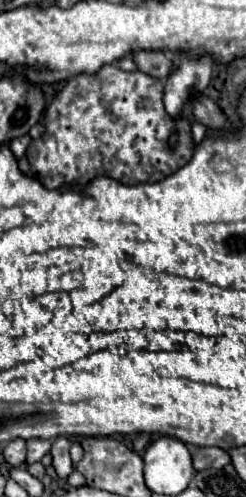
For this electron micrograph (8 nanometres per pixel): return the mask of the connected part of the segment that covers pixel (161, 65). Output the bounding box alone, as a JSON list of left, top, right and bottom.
[131,51,171,81]

